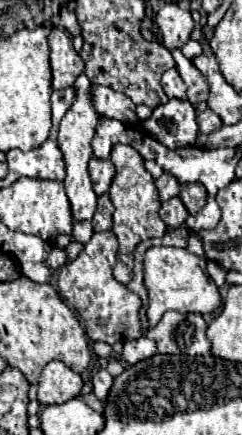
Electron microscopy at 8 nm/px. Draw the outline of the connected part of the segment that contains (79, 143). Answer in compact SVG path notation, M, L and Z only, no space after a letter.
M84 73L76 79L74 87L76 87L76 99L74 99L72 107L68 109L68 113L64 115L64 119L60 123L58 145L64 153L66 171L68 171L66 179L64 179L64 185L66 185L68 201L70 201L70 207L72 207L72 217L74 217L74 221L92 221L92 215L96 211L96 193L92 189L92 181L90 181L90 175L88 175L88 161L92 159L90 141L94 137L94 127L96 127L98 113L92 107L92 99L90 99L92 83Z

